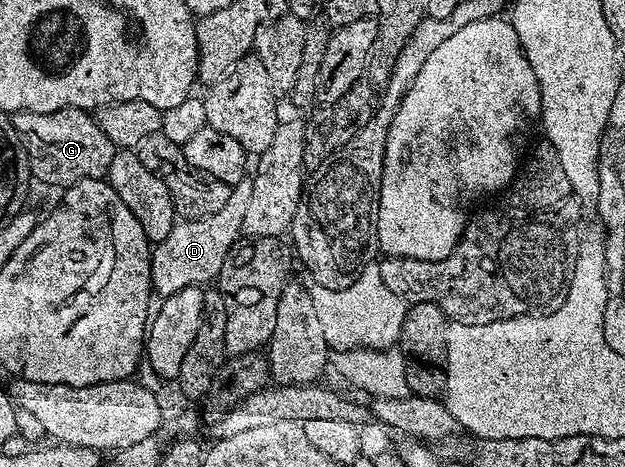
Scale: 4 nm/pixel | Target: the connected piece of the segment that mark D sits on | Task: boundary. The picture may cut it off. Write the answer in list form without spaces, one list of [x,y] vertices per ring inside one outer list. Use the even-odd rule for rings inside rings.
[[[250,181],[238,182],[236,186],[230,187],[230,191],[229,200],[221,207],[221,212],[213,212],[213,216],[176,221],[169,236],[165,236],[163,242],[154,243],[151,252],[151,285],[154,293],[166,296],[181,292],[181,288],[202,287],[207,284],[203,282],[210,278],[211,281],[218,279],[221,264],[225,264],[225,256],[243,234],[251,191]]]

